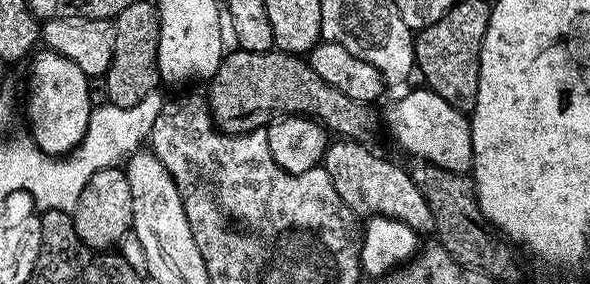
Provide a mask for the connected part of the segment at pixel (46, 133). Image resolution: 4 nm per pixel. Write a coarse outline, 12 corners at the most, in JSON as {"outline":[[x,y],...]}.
{"outline":[[48,50],[29,68],[29,129],[60,158],[85,139],[90,77]]}

